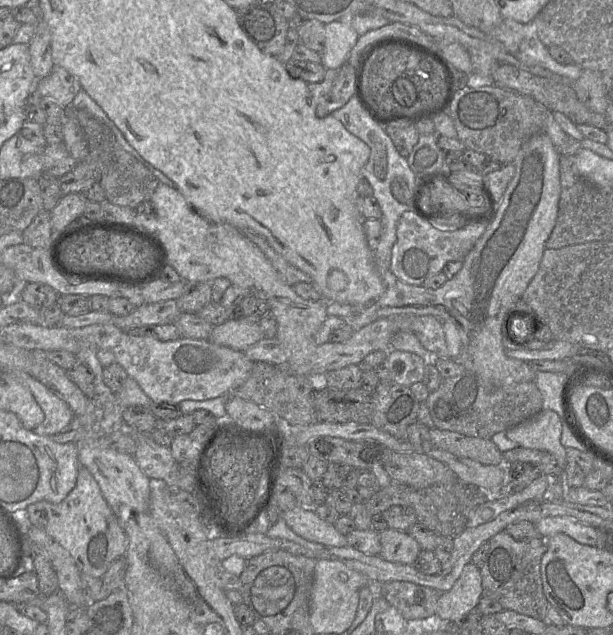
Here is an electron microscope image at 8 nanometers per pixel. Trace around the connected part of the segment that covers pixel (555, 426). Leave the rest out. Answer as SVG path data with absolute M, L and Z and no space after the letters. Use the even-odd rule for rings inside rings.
M542 410L505 432L509 440L521 447L549 452L556 458L562 470L566 468L567 452L560 442L562 423L553 410Z

